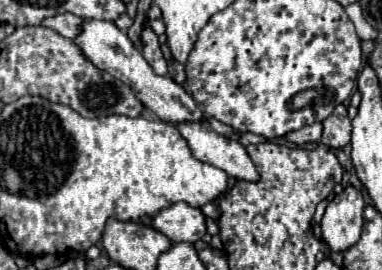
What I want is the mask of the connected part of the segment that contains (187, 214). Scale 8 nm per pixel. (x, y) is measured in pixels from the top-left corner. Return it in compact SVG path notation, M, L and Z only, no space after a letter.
M175 203L175 205L159 211L157 215L153 215L151 227L157 229L159 233L167 235L173 243L195 243L205 235L205 215L201 213L201 209L189 207L187 203Z

